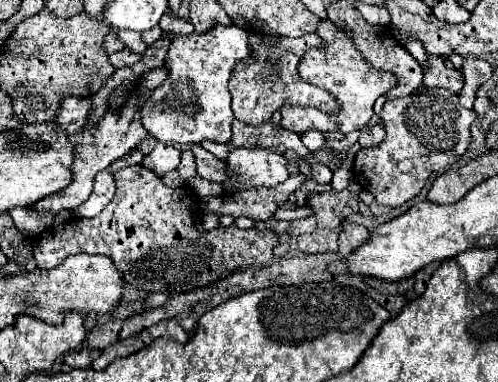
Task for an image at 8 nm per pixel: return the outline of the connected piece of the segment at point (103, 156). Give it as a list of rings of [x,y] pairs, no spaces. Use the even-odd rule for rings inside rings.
[[[164,67],[148,71],[146,77],[144,77],[144,87],[140,89],[140,93],[130,95],[117,112],[108,107],[108,113],[98,123],[98,127],[86,131],[82,141],[74,147],[74,163],[72,163],[72,181],[70,181],[70,185],[64,187],[62,191],[58,191],[58,193],[48,195],[46,199],[40,199],[38,203],[32,205],[32,209],[38,211],[38,213],[60,213],[60,211],[72,211],[72,209],[80,207],[90,197],[90,193],[92,193],[92,185],[94,185],[96,173],[106,169],[112,161],[124,157],[142,139],[148,137],[148,133],[146,133],[146,129],[140,121],[140,107],[146,101],[146,93],[150,89],[154,89],[156,85],[160,85],[164,79],[166,79],[166,69]]]

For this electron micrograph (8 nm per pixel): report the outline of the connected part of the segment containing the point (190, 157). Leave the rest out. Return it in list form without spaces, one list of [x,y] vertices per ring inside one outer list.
[[[190,149],[182,151],[182,161],[178,165],[178,173],[184,177],[194,177],[196,175],[196,161],[194,161],[194,153]]]

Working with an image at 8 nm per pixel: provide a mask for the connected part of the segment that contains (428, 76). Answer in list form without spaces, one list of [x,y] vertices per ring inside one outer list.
[[[428,55],[424,61],[424,81],[426,87],[446,87],[452,93],[460,93],[464,79],[462,73],[452,71],[444,65],[444,57]]]

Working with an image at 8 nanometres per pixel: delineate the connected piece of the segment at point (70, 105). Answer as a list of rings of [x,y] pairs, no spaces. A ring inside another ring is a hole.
[[[64,97],[60,107],[58,107],[58,113],[54,117],[54,123],[62,131],[66,131],[68,135],[78,133],[78,131],[82,131],[84,123],[86,123],[90,107],[92,107],[92,99],[86,99],[86,97]]]

